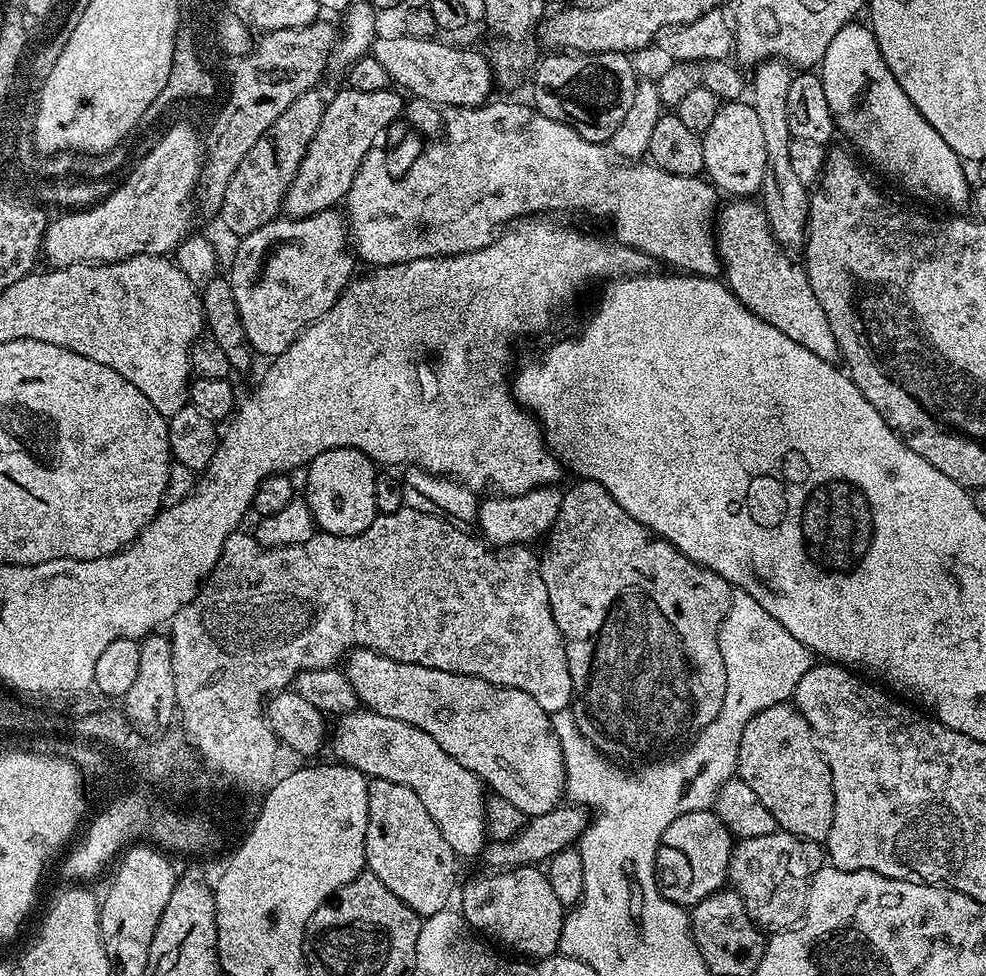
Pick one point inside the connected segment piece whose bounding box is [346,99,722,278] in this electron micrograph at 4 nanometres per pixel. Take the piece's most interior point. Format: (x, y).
(458, 176)

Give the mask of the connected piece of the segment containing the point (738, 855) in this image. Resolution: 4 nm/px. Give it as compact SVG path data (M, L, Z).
M777 830L770 834L762 834L758 838L735 841L728 867L728 880L742 898L742 906L746 906L746 914L750 914L757 928L768 934L785 932L787 928L796 927L804 919L808 910L808 883L812 881L812 875L822 867L825 860L825 849L817 841L802 840L798 836L790 835L789 832Z

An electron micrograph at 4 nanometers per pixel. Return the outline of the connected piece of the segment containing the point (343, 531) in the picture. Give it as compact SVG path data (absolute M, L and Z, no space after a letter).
M331 448L309 462L303 473L302 499L308 504L320 532L353 536L362 534L362 530L376 521L378 513L374 502L374 482L377 471L373 460L356 448Z

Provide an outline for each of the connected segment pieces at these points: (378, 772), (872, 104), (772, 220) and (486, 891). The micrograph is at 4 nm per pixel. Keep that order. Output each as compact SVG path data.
M367 710L348 712L335 724L336 729L330 732L330 748L332 744L332 752L336 755L333 757L339 763L357 768L369 778L410 786L457 857L479 857L483 853L488 830L486 785L466 770L466 766L454 762L454 758L450 758L446 750L426 734L426 730L418 730L418 726L398 722L398 718L386 718Z
M853 22L842 26L838 34L834 34L830 46L826 46L826 54L818 66L818 75L822 82L822 90L826 90L826 102L830 106L830 114L835 120L837 129L877 168L885 172L896 184L901 184L912 196L920 200L929 200L932 204L945 204L948 208L964 208L970 204L970 188L968 192L968 176L964 173L965 161L950 145L922 118L918 106L906 98L906 90L898 86L894 74L890 74L890 66L882 58L882 50L878 50L876 35L867 23Z
M765 60L755 65L752 78L750 76L750 103L754 114L758 114L758 123L762 126L762 143L766 146L766 174L762 178L762 186L758 193L759 199L762 201L762 207L770 230L774 234L774 238L779 244L797 246L805 243L808 234L808 198L810 195L809 185L794 175L790 163L790 142L792 135L790 134L790 122L786 122L786 97L790 94L790 82L792 81L794 72L789 65L783 60Z
M525 866L492 870L487 874L489 876L474 877L465 886L464 893L463 888L459 893L458 908L468 925L489 941L497 940L492 942L505 944L509 948L507 951L517 957L557 955L566 908L562 902L558 902L545 873L539 867Z

